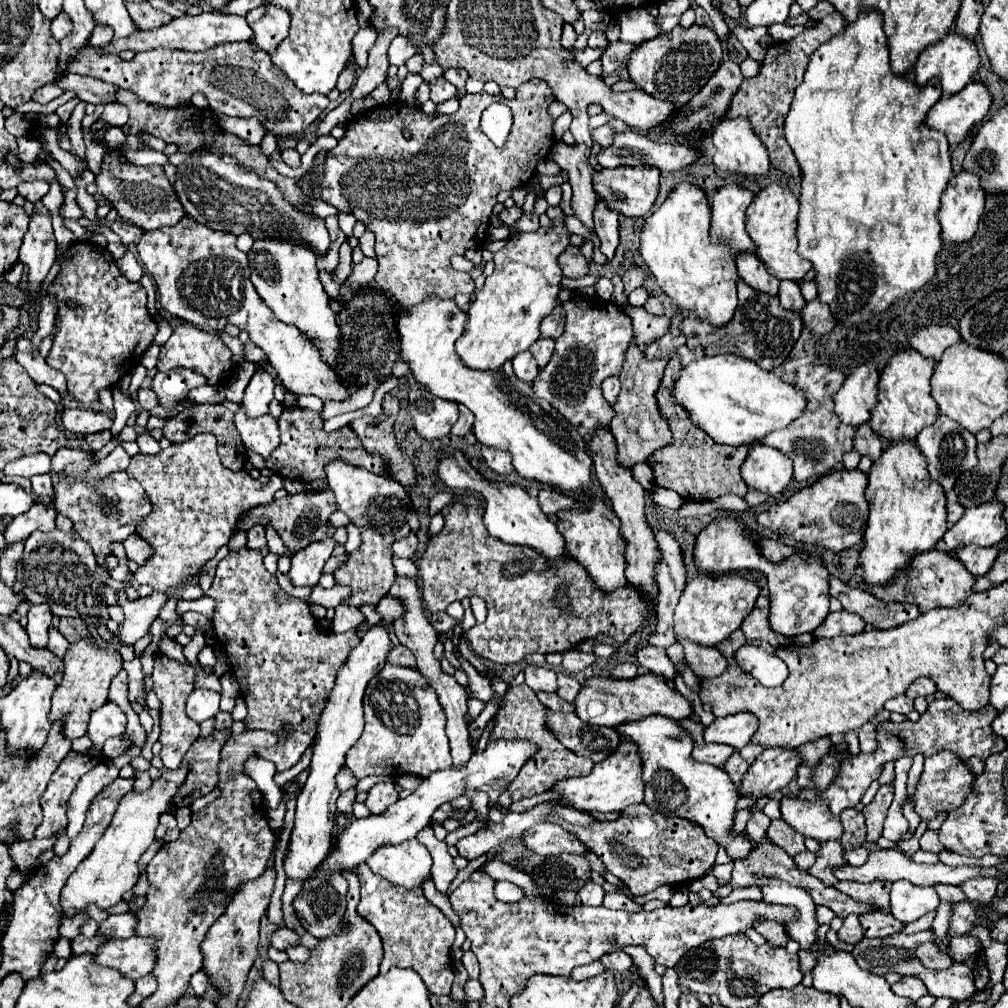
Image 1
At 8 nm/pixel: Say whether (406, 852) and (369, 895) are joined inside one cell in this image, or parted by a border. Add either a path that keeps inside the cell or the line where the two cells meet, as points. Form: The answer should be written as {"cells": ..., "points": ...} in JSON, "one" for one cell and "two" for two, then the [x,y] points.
{"cells":"two","points":[[366,863],[374,874],[392,881],[392,884],[397,884],[399,887],[407,889],[423,887]]}

